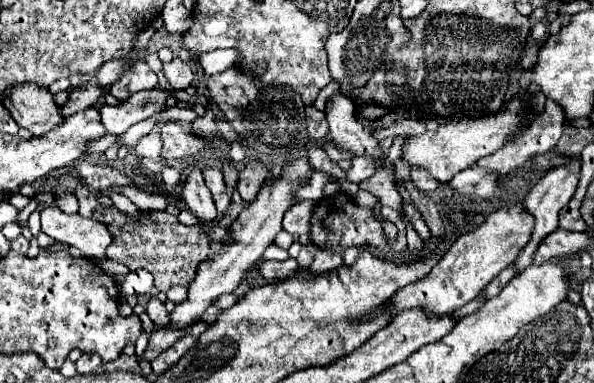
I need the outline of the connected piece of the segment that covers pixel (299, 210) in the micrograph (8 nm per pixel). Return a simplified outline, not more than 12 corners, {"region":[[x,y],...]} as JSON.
{"region":[[315,201],[289,207],[283,229],[295,237],[309,233]]}

